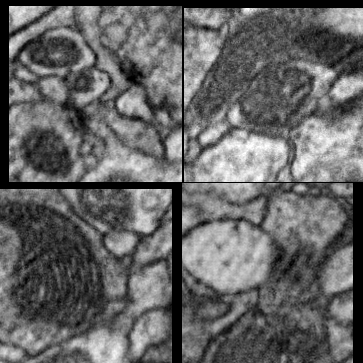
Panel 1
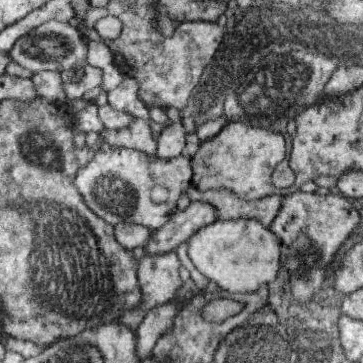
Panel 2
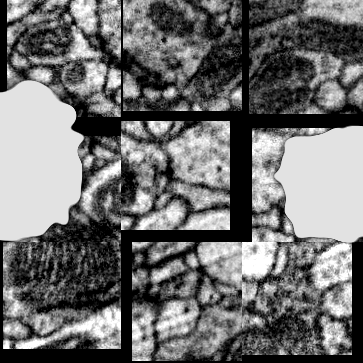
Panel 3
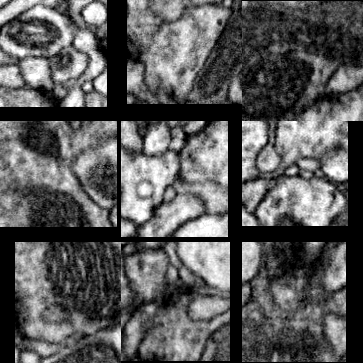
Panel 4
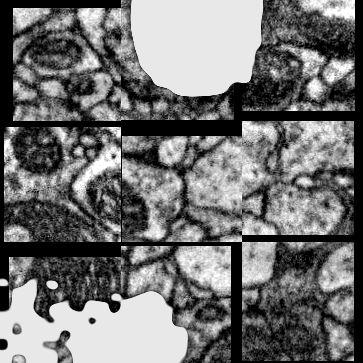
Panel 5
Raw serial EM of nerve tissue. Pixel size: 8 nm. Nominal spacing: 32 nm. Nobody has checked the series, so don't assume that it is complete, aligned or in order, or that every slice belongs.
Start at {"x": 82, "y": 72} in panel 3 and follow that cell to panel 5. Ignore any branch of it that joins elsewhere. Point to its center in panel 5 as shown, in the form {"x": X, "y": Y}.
{"x": 92, "y": 89}

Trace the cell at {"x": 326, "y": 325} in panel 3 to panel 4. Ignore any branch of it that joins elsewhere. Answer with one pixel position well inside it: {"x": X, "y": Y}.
{"x": 341, "y": 333}

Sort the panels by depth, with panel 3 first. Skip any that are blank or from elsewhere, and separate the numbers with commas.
3, 5, 1, 2, 4

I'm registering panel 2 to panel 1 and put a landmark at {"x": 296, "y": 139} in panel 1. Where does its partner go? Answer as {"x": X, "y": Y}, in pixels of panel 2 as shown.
{"x": 294, "y": 132}

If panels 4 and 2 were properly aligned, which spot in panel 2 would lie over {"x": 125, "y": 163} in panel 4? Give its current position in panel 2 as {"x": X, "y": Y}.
{"x": 139, "y": 169}

